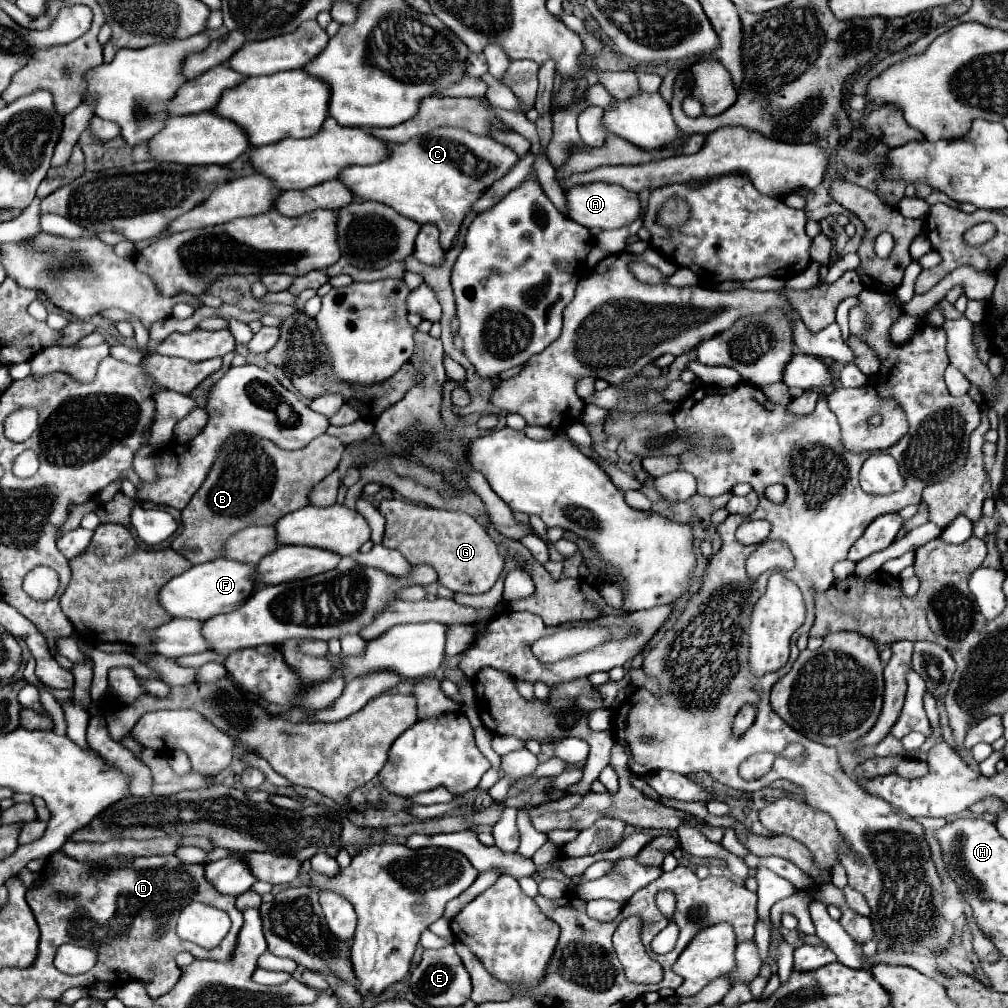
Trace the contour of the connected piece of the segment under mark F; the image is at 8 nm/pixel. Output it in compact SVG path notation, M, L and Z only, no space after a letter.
M211 560L205 564L191 566L187 572L171 578L159 592L159 604L171 618L193 618L193 620L207 620L205 616L225 614L235 610L253 594L257 588L253 580L253 564L239 564L233 560Z

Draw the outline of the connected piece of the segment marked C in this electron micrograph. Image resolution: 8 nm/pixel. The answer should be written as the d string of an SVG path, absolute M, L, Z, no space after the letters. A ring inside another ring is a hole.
M441 126L423 136L413 136L405 144L389 142L385 160L371 166L347 166L337 178L361 200L387 204L401 216L413 218L419 224L437 224L441 248L447 252L471 204L485 188L503 178L517 160L519 156L509 146L489 136L475 136L461 128Z

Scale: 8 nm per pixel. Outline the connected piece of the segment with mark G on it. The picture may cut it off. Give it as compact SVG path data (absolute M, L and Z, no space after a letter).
M383 500L379 512L385 516L383 546L399 550L411 566L433 566L439 584L465 594L485 594L493 588L505 568L505 560L497 552L497 544L485 528L465 512L443 512L403 500Z

